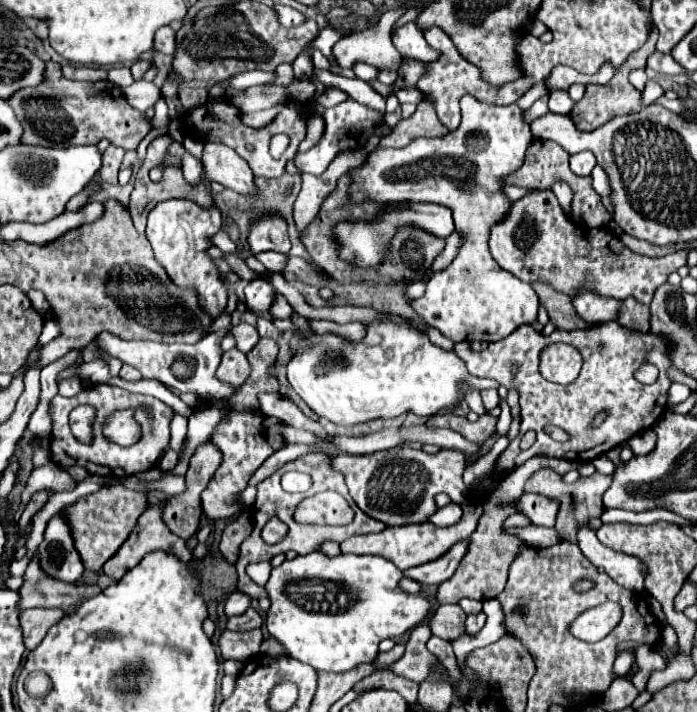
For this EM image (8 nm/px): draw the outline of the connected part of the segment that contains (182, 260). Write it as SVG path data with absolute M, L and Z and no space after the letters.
M167 199L153 207L147 219L147 239L151 241L155 259L169 273L171 281L179 289L193 291L199 299L199 307L205 313L219 315L227 307L227 289L225 281L215 265L215 261L207 255L207 249L213 247L211 237L221 229L221 211L217 207L205 209L195 201L187 199Z

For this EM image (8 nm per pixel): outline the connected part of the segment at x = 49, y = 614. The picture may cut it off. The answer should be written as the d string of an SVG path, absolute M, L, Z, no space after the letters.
M25 609L21 611L21 629L25 649L33 651L43 637L47 635L49 627L53 627L65 613L61 609Z

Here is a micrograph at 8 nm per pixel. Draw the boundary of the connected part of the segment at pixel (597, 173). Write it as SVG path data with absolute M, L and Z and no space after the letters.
M595 165L595 169L591 171L591 179L593 179L593 189L595 189L601 197L609 197L609 195L611 195L609 175L605 173L605 169L603 169L601 165Z

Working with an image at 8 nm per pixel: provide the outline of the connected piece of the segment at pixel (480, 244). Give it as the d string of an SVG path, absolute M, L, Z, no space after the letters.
M473 95L461 97L461 125L447 133L445 137L431 137L431 139L415 139L411 145L403 149L375 149L373 153L367 155L365 163L355 169L353 175L353 187L351 187L351 199L353 201L363 201L371 199L377 203L387 203L387 201L429 201L429 203L439 203L445 205L453 211L455 217L455 227L457 231L465 233L465 243L459 249L459 255L453 259L453 263L435 273L431 281L427 283L425 295L421 299L411 301L409 305L413 311L423 317L431 327L439 329L445 337L451 341L499 341L507 337L513 329L521 325L531 325L537 319L539 311L539 301L531 285L525 285L523 281L517 281L511 273L505 273L501 269L487 247L487 237L491 225L501 221L505 213L509 211L511 201L499 191L503 185L501 177L509 175L511 171L519 169L523 163L525 149L531 141L531 131L529 125L521 117L521 109L513 105L485 105L477 101Z

